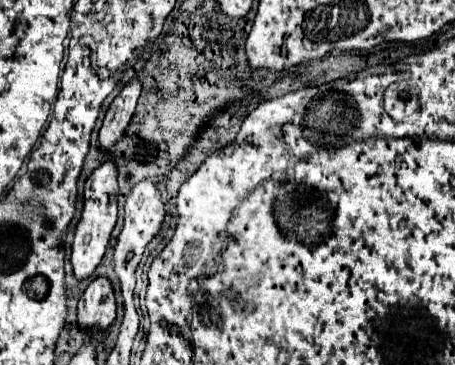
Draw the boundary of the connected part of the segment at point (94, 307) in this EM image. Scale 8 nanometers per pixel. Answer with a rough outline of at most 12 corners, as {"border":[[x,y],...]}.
{"border":[[96,277],[78,301],[78,325],[110,327],[116,297]]}

